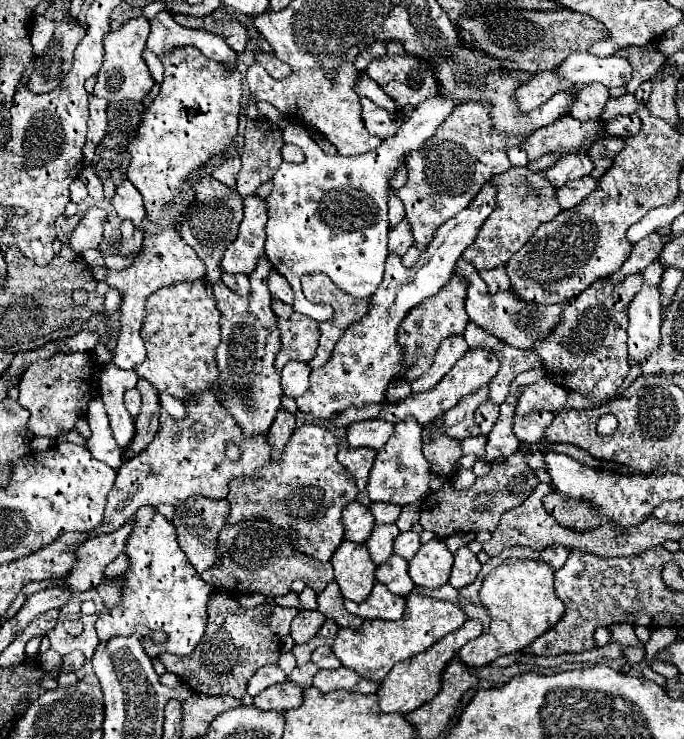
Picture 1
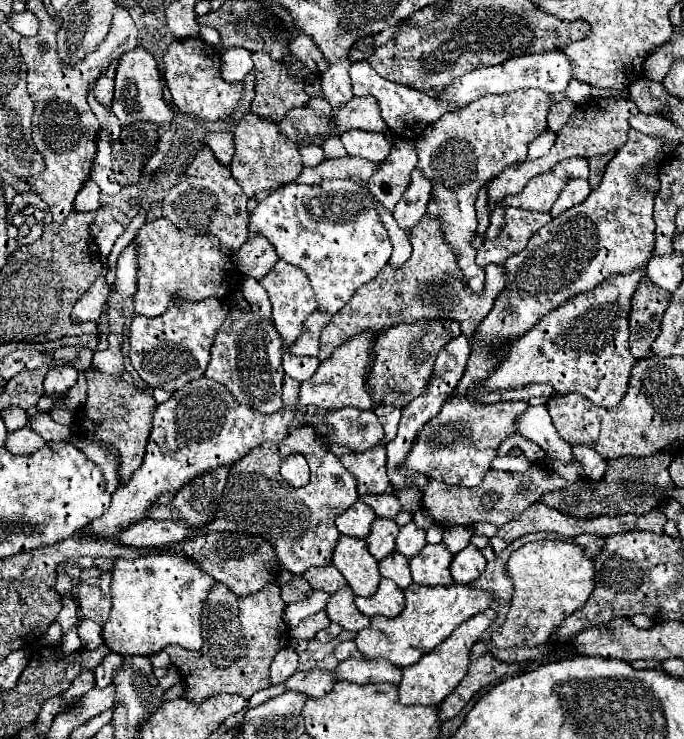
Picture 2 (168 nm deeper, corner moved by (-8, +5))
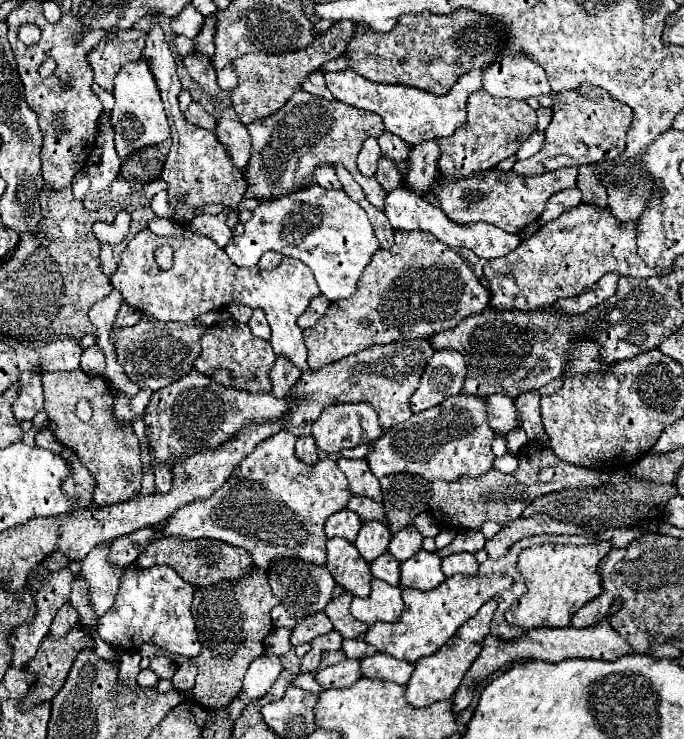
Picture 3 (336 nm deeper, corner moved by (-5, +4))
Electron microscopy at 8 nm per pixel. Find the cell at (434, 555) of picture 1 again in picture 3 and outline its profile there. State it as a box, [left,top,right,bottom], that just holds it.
[400,550,446,590]

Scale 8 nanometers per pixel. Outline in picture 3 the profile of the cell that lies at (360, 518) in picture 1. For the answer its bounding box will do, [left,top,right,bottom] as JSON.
[324,508,362,542]

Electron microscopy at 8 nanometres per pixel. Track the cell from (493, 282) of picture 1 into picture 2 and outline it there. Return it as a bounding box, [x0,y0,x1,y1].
[317,213,505,361]

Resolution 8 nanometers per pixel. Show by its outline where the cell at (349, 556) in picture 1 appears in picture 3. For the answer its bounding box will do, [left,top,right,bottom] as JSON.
[326,538,372,598]

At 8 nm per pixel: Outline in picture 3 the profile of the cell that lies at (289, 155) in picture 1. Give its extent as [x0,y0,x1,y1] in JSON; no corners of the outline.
[314,164,342,190]

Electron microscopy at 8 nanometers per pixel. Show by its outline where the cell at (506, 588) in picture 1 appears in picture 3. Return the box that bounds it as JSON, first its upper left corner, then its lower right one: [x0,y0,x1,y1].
[504,542,612,632]

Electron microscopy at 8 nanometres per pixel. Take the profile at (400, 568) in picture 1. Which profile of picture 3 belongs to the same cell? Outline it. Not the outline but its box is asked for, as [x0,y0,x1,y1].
[370,552,400,586]

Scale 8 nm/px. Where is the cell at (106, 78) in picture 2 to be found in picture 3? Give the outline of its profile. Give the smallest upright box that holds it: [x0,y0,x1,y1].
[88,28,146,90]

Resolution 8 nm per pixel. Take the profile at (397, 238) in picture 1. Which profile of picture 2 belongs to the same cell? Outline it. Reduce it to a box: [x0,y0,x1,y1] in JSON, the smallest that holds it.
[393,169,433,233]

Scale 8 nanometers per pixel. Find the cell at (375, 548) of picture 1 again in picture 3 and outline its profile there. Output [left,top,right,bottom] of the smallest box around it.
[354,522,392,562]

